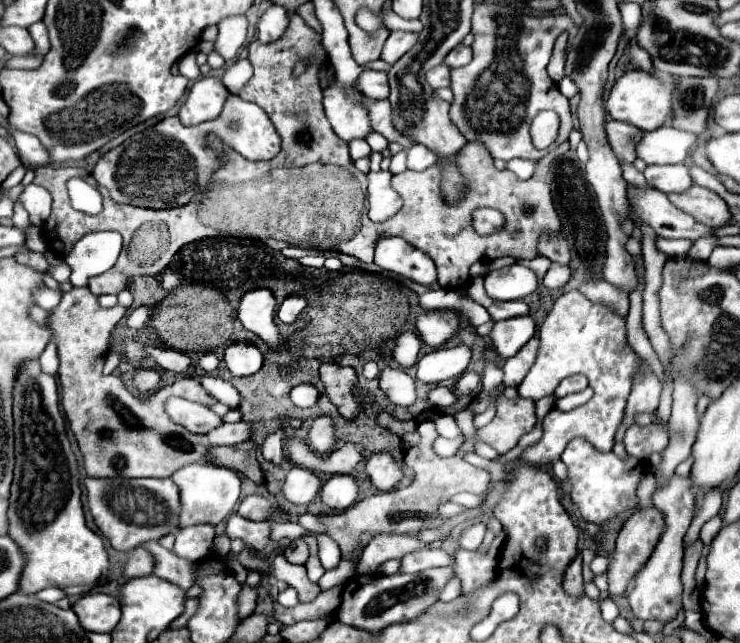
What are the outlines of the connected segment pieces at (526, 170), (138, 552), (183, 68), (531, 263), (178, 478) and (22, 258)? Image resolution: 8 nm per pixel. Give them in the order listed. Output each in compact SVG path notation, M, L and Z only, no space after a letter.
M516 158L516 160L510 160L510 162L506 164L506 170L514 172L520 180L526 180L526 178L532 176L534 164L536 164L536 162L532 162L532 160L518 160L518 158Z
M134 548L128 552L128 560L122 568L124 572L124 578L134 578L134 576L146 576L146 574L152 574L154 570L154 560L152 556L144 550L144 548Z
M190 52L186 54L180 62L178 62L178 68L180 68L180 74L186 76L188 80L198 80L200 78L200 68L196 64L196 52Z
M540 256L540 258L534 258L534 260L520 260L520 264L526 266L526 268L530 268L530 270L534 270L534 274L538 276L538 280L542 280L544 274L546 274L546 270L550 268L552 262L550 262L548 258Z
M188 464L180 470L176 470L170 478L180 490L178 528L188 528L188 526L196 526L196 524L220 524L230 514L230 508L234 508L234 504L238 502L240 480L228 468L220 468L220 466L212 466L212 464L204 464L204 466Z
M24 252L24 254L16 254L14 256L20 264L24 264L24 266L30 266L30 268L34 268L34 270L38 270L38 272L42 272L42 270L46 270L46 260L44 260L44 254L38 254L38 252Z

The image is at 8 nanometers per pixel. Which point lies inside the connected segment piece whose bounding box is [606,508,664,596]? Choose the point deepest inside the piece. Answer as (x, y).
(636, 540)

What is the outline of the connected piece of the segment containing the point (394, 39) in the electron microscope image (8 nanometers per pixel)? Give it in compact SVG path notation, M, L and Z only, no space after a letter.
M392 32L384 44L382 50L382 60L388 64L394 64L400 56L404 56L418 40L418 34L410 34L410 32Z

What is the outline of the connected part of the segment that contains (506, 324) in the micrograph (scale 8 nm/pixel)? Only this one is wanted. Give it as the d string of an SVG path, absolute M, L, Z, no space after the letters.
M520 316L494 324L488 332L488 338L498 360L508 360L534 336L534 332L534 320L530 316Z

